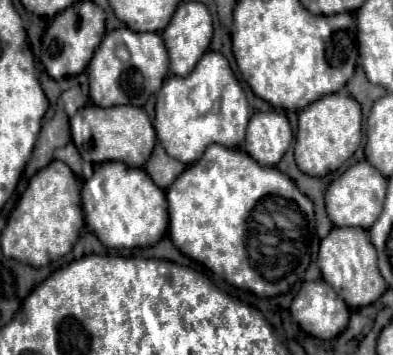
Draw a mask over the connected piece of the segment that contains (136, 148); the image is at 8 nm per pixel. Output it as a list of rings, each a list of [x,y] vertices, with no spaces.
[[[89,103],[79,109],[75,117],[71,117],[71,135],[81,157],[89,163],[121,161],[129,167],[145,167],[155,147],[155,129],[151,125],[151,119],[141,107],[133,105],[103,109]]]

